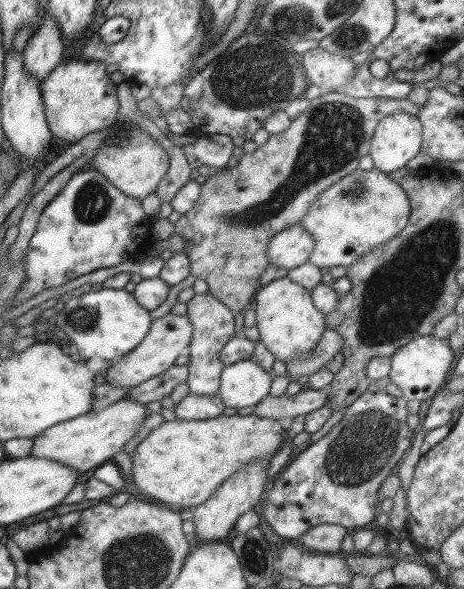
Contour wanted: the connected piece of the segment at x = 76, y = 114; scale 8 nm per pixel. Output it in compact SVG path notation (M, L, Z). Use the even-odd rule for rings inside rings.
M74 55L61 62L40 82L45 114L52 136L76 143L90 133L113 128L119 116L117 86L106 72L106 62L91 61Z

